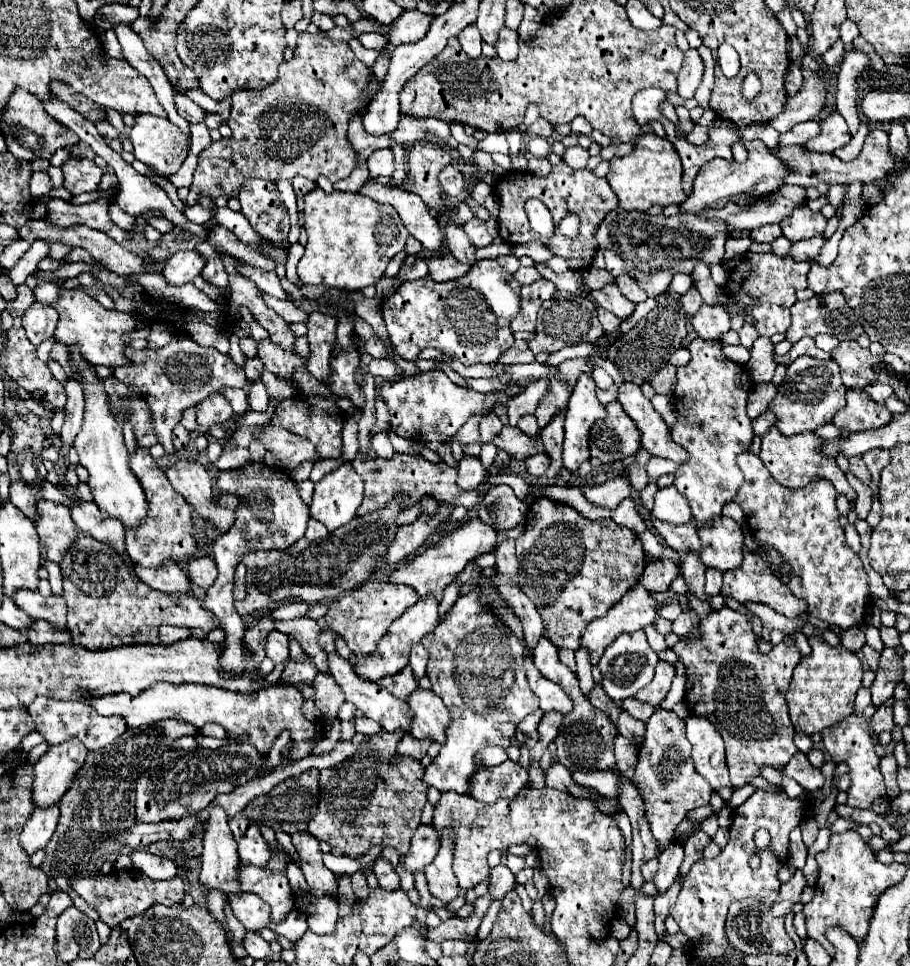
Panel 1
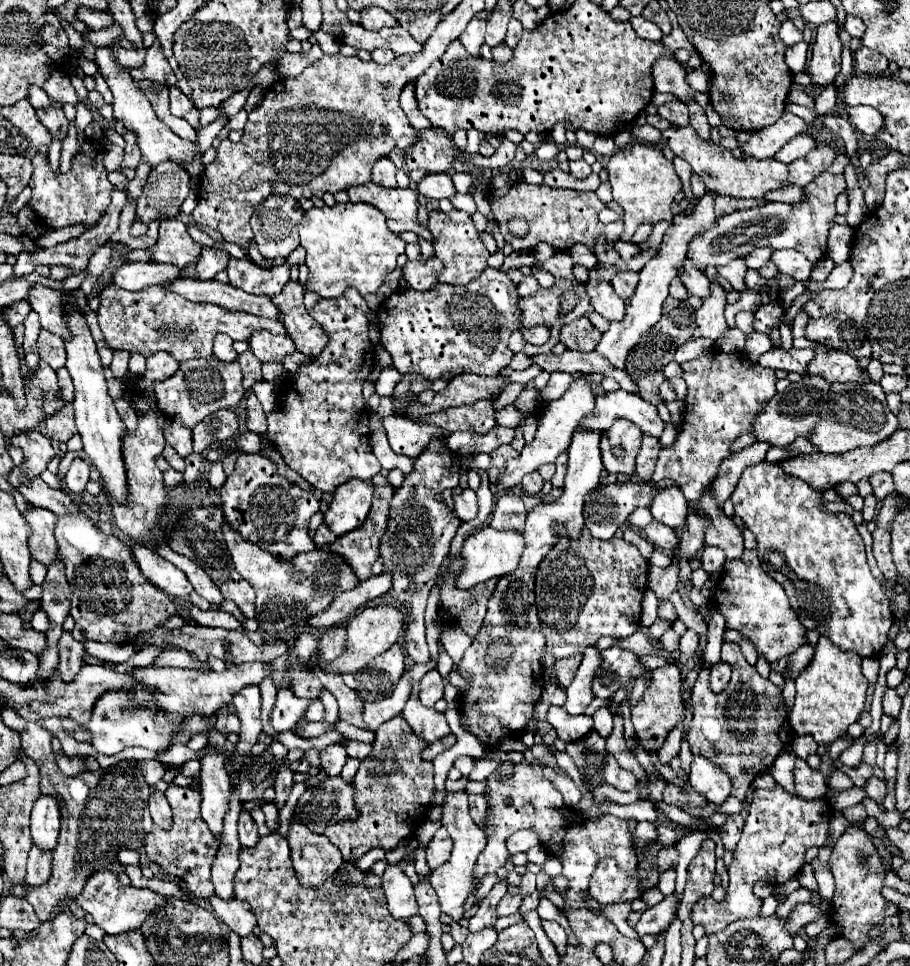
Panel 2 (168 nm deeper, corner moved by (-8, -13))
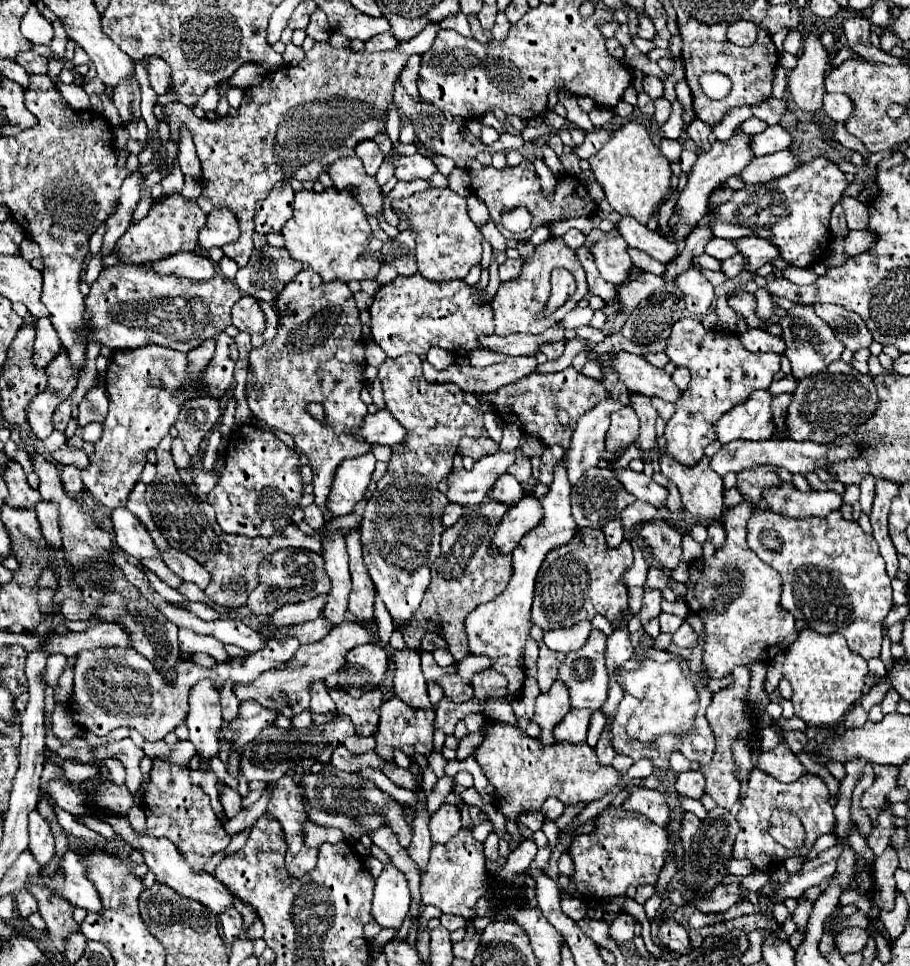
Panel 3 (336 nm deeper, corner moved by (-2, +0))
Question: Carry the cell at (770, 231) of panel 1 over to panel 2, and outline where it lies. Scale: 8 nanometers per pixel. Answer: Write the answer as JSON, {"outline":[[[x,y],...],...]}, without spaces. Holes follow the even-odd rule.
{"outline":[[[756,248],[748,258],[744,258],[746,260],[746,266],[752,268],[752,270],[758,270],[760,266],[764,266],[768,262],[770,254],[772,254],[770,248]]]}

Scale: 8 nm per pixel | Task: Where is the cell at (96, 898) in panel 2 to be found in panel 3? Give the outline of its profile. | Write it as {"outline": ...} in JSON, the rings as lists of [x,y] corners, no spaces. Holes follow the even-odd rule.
{"outline":[[[74,849],[64,855],[62,875],[54,877],[54,891],[76,907],[84,907],[92,913],[102,911],[102,899],[94,883],[86,877],[86,859]]]}

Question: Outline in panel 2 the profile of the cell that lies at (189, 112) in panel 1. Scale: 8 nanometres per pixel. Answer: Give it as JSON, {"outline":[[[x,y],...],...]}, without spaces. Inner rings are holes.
{"outline":[[[178,86],[168,88],[168,92],[170,92],[170,112],[174,116],[184,116],[190,108],[194,108],[190,98],[186,98]]]}

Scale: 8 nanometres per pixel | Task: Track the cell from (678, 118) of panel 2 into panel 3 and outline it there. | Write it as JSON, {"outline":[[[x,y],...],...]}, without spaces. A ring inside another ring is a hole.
{"outline":[[[652,75],[644,77],[644,91],[650,95],[650,99],[664,97],[664,85],[662,85],[662,81],[658,77],[652,77]]]}

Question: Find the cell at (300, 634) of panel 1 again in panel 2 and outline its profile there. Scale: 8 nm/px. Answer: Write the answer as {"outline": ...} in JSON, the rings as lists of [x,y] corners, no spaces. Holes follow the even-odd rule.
{"outline":[[[316,668],[316,676],[320,678],[320,682],[324,684],[324,688],[328,692],[334,694],[334,698],[338,700],[338,706],[340,706],[340,718],[350,722],[352,726],[360,728],[360,730],[368,730],[368,726],[364,724],[362,720],[362,712],[364,712],[364,704],[360,704],[360,698],[356,694],[356,690],[348,688],[344,682],[342,682],[342,676],[332,676],[332,674],[326,674],[322,672],[320,668]]]}

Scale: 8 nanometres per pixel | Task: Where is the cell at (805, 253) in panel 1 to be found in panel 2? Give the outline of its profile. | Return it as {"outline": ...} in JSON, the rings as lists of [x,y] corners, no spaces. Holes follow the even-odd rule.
{"outline":[[[774,250],[770,260],[778,268],[778,274],[792,276],[796,282],[804,282],[810,278],[812,264],[796,250]]]}

